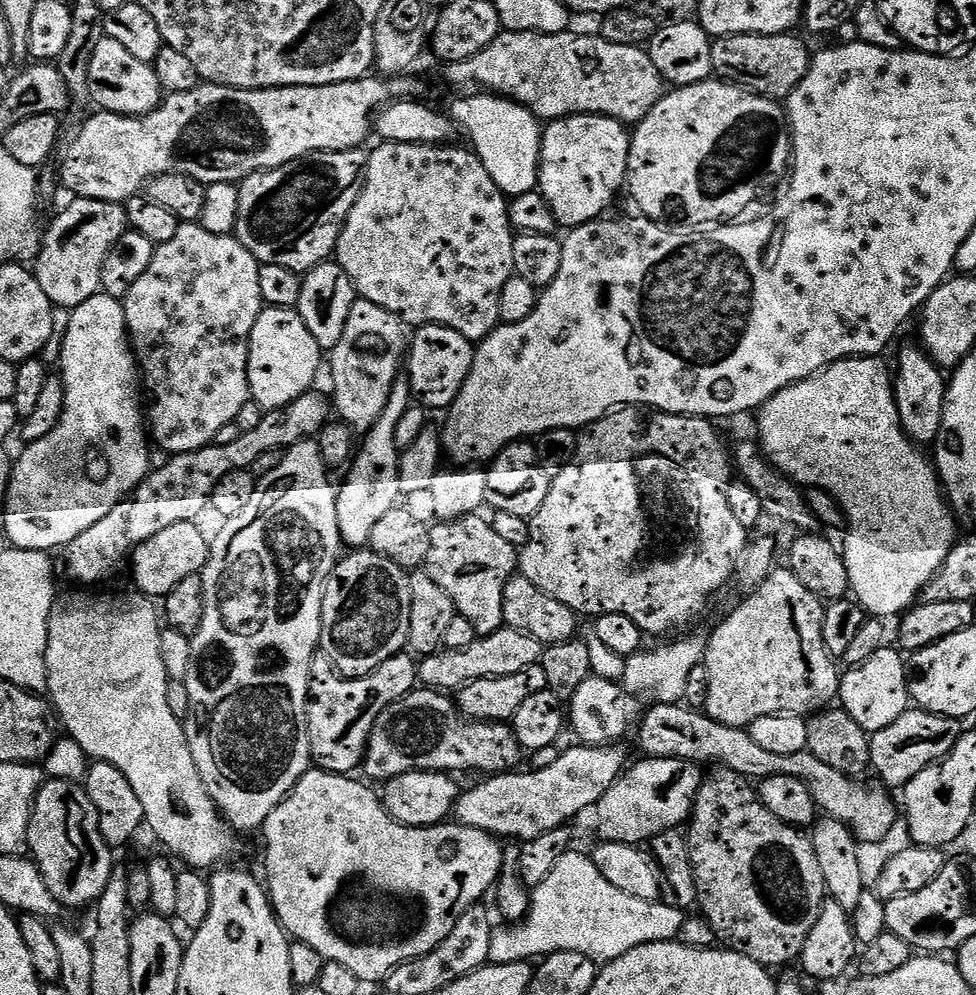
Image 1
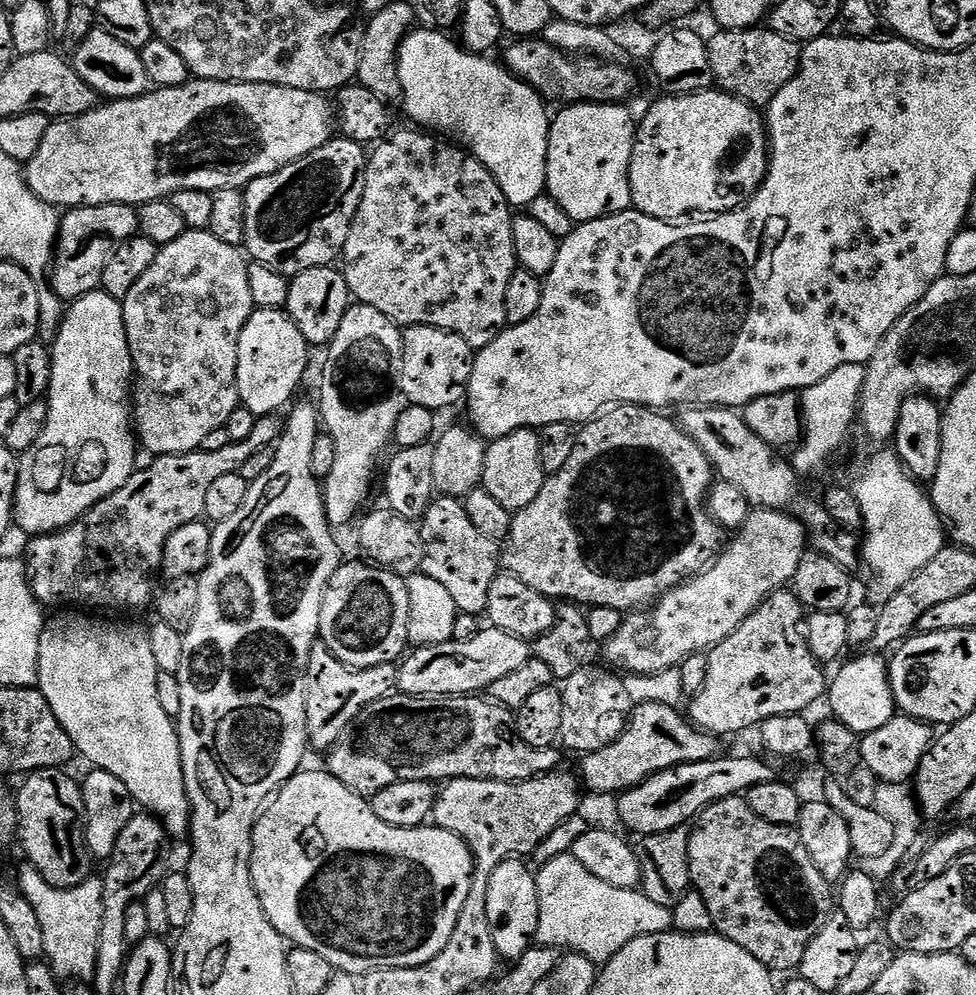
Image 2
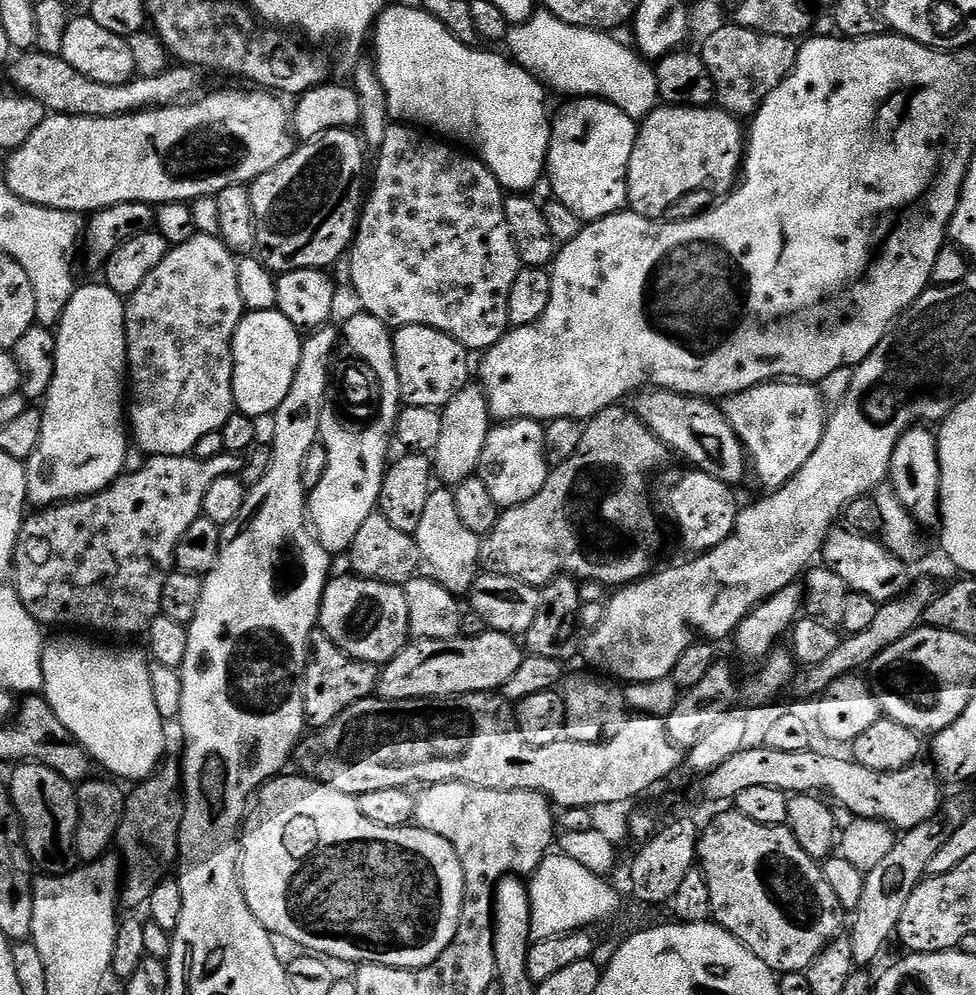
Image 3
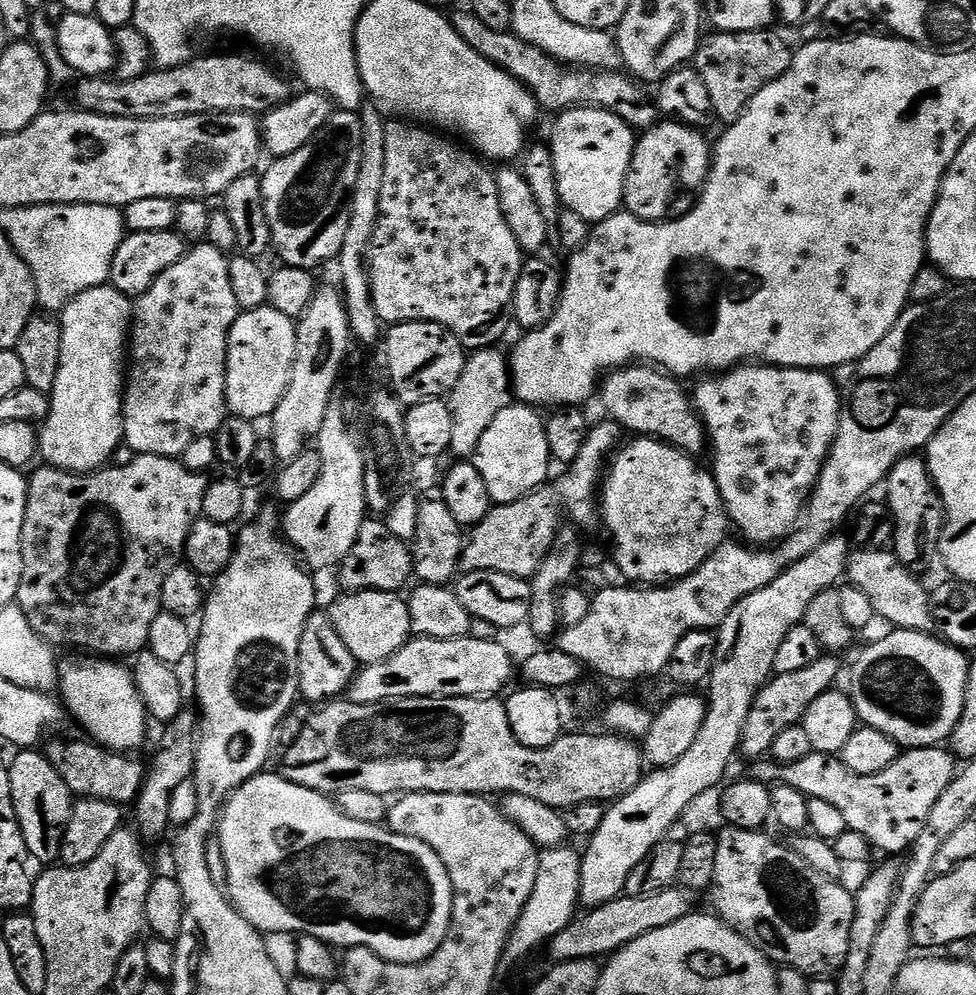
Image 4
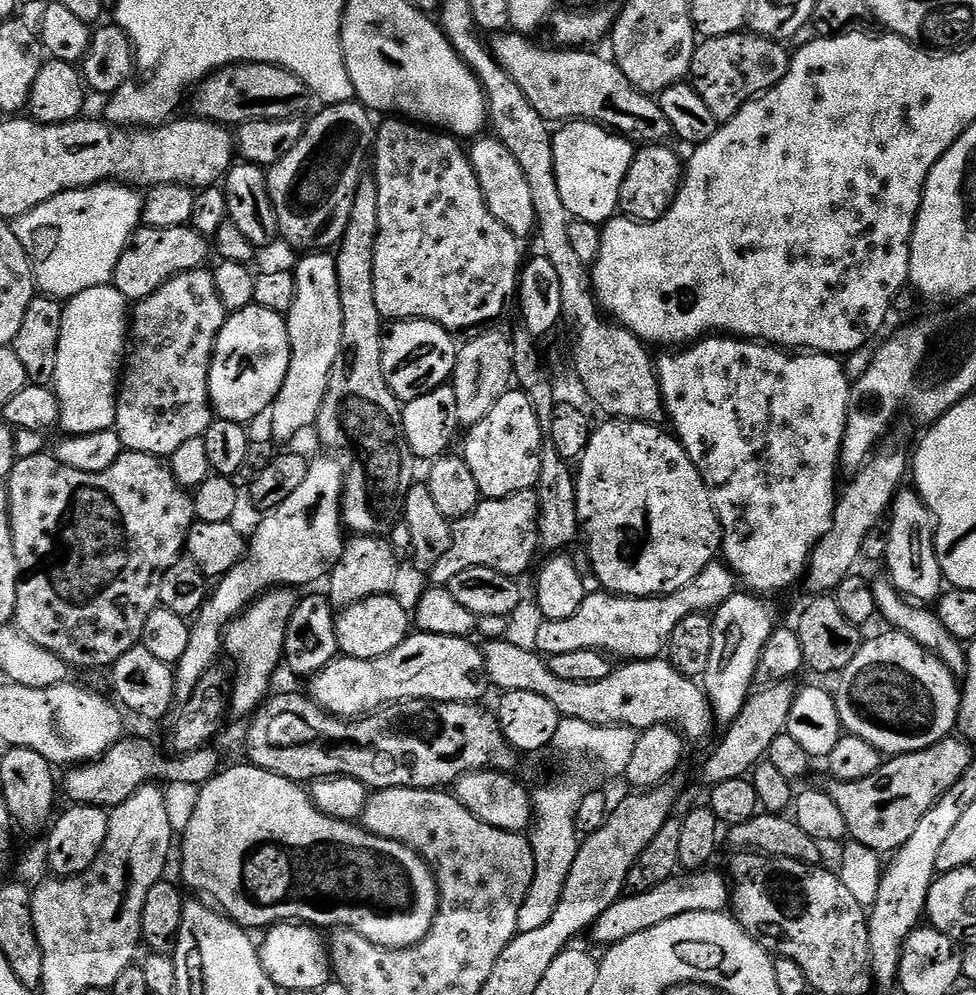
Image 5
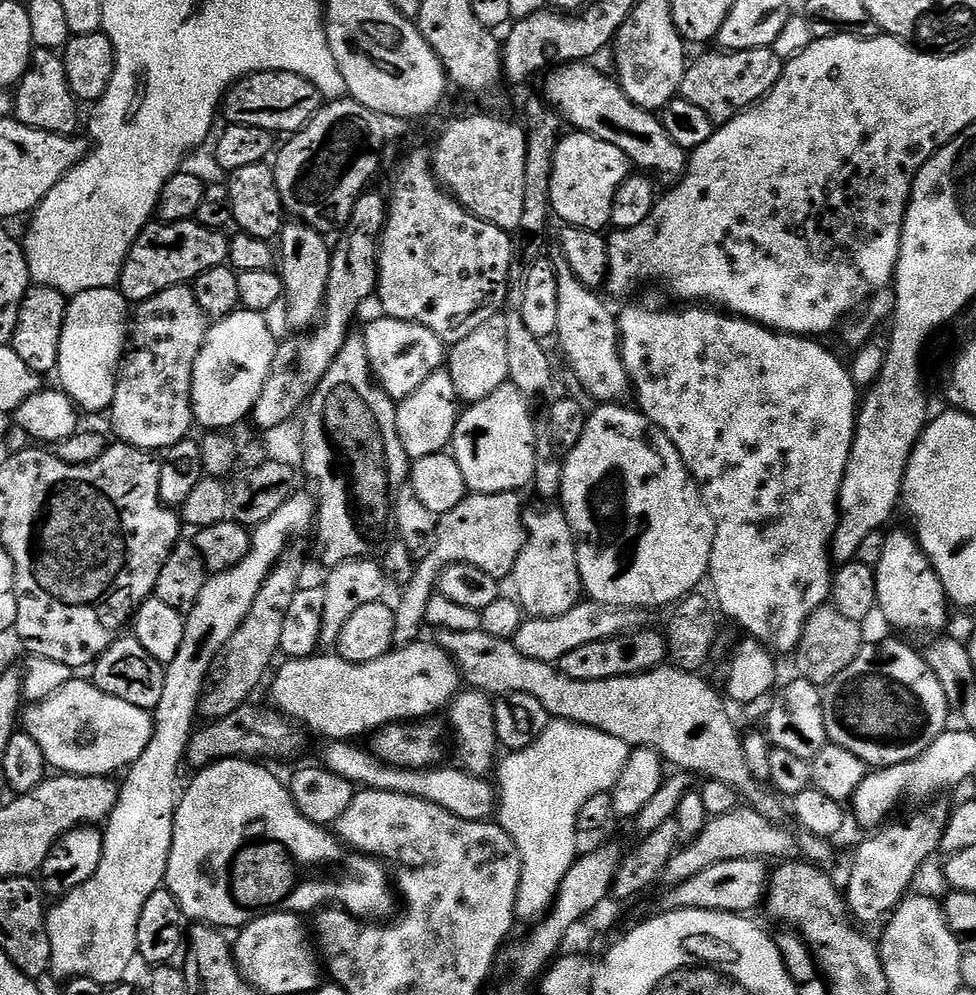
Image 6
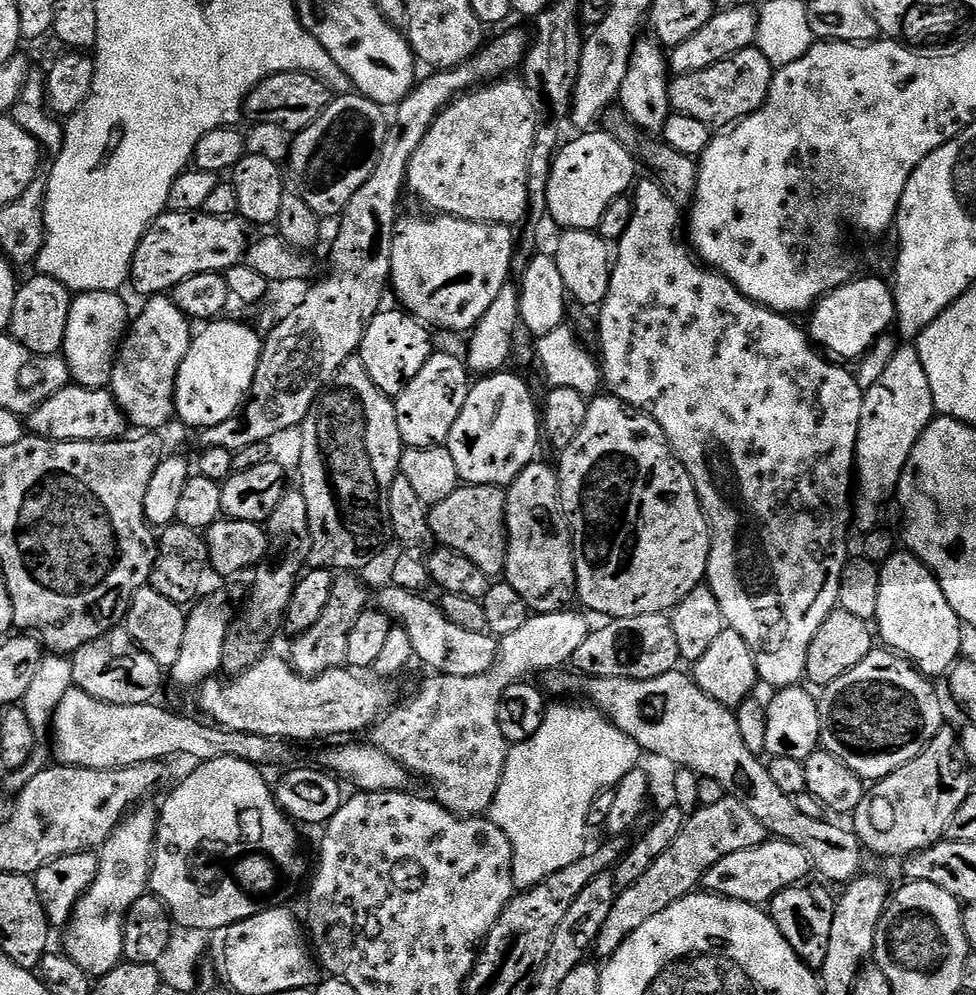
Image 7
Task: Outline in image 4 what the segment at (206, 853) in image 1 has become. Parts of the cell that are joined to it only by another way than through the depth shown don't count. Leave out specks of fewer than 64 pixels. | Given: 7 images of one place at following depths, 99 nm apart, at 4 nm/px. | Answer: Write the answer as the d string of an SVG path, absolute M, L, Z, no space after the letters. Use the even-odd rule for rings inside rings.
M76 654L76 657L74 657L73 660L68 660L66 662L63 661L63 663L60 664L60 683L58 685L58 692L62 697L63 707L67 709L67 711L68 708L70 711L72 711L73 718L76 719L77 722L80 723L81 726L89 732L89 734L87 733L87 735L91 737L91 739L95 741L95 743L99 744L102 748L111 748L114 752L126 752L132 754L137 751L135 748L140 748L144 744L144 735L146 735L148 732L150 717L144 710L144 703L142 702L142 698L138 694L138 690L136 689L136 680L133 678L131 671L129 671L127 667L123 668L123 666L120 664L123 663L113 662L108 658L97 658L92 654Z

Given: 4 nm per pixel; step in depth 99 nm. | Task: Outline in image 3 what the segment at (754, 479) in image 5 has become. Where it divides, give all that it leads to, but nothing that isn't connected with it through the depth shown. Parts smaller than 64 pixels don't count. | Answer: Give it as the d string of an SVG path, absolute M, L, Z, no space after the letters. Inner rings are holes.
M787 378L769 380L766 384L742 390L723 401L724 417L728 419L730 426L734 426L734 434L738 434L744 447L744 455L750 461L751 475L756 475L757 482L764 487L764 490L775 490L790 482L790 478L794 478L794 474L798 474L798 470L806 466L810 454L818 450L818 442L822 442L826 423L824 406L826 400L815 383L793 382Z

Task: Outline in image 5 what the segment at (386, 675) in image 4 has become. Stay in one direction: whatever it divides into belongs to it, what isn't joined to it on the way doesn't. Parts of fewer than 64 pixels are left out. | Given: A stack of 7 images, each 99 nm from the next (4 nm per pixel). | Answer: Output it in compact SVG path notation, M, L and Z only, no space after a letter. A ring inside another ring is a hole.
M419 630L413 631L388 656L373 660L359 660L341 655L331 660L322 671L311 677L310 695L315 704L325 708L330 716L341 718L359 718L370 716L387 708L389 704L399 704L402 700L437 700L438 702L454 702L470 704L483 701L483 696L490 689L488 671L484 661L484 653L479 647L472 645L471 639L463 636L443 636Z

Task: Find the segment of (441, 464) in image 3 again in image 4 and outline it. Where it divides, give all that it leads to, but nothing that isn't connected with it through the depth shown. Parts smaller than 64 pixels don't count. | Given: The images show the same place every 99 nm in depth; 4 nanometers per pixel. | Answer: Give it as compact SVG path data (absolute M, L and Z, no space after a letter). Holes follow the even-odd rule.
M496 346L475 349L468 356L462 378L458 378L458 386L454 386L454 390L447 397L451 419L448 452L456 455L456 458L475 457L478 442L482 442L482 434L486 434L490 422L494 422L494 418L498 418L501 410L510 403L510 360L500 350Z

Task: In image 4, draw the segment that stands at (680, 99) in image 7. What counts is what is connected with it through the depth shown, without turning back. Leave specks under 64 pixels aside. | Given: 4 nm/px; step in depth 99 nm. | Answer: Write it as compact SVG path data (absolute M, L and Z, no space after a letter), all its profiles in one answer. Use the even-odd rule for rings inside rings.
M765 30L762 32L718 32L713 31L712 36L705 35L700 41L694 57L694 67L696 72L706 82L706 94L710 94L712 103L712 115L717 121L721 120L721 125L733 124L737 118L748 109L748 103L770 82L782 78L786 70L790 70L792 57L794 55L793 45L788 45L776 30Z

